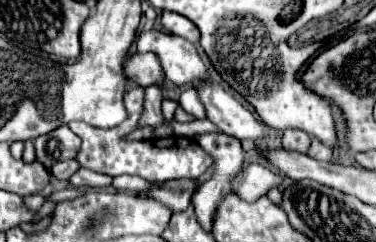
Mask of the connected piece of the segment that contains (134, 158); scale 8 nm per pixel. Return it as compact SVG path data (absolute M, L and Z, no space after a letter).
M138 86L138 88L132 88L124 93L124 105L127 110L130 110L130 118L128 118L128 122L122 122L120 128L116 126L112 130L100 130L100 128L88 126L84 122L68 124L68 128L76 136L82 138L82 146L76 156L80 166L94 170L94 172L108 174L108 176L134 174L134 176L140 176L154 184L168 182L168 180L180 180L180 178L200 178L210 168L212 158L208 158L208 154L204 154L204 150L200 150L200 146L194 138L172 136L168 140L138 140L138 142L124 140L124 136L128 132L136 130L136 122L142 112L142 102L144 102L144 88Z

